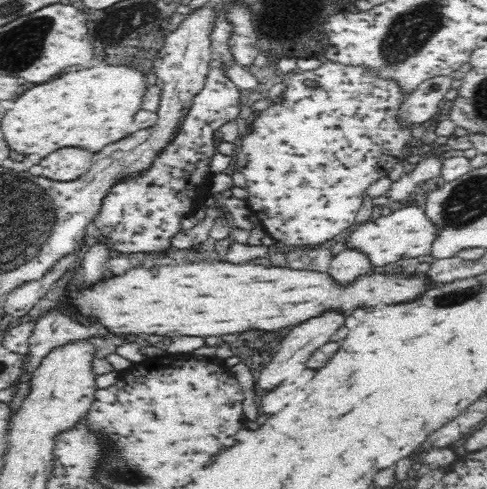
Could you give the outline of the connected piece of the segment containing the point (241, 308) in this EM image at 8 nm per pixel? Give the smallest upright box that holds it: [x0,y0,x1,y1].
[73,263,431,337]

